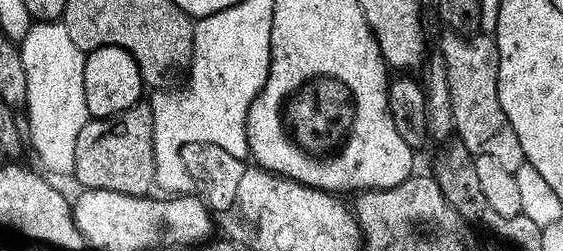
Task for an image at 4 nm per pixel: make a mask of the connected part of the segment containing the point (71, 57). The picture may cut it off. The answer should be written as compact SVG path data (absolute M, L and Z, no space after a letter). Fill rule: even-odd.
M62 22L32 23L31 29L18 45L18 50L21 62L25 62L25 132L29 137L29 148L31 144L36 158L48 168L48 173L56 172L59 176L70 177L75 171L77 134L81 134L81 126L85 126L89 119L85 102L85 54L75 45L73 38L69 38L69 30L65 30Z

